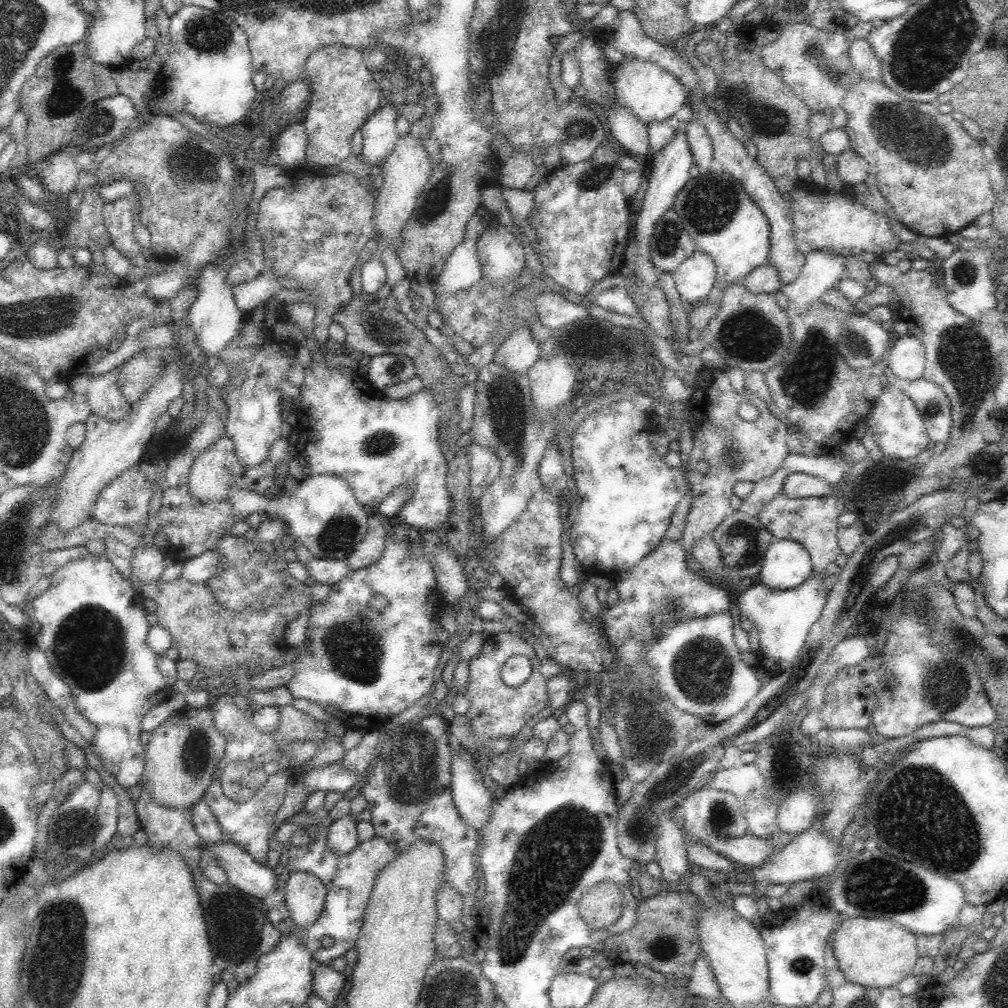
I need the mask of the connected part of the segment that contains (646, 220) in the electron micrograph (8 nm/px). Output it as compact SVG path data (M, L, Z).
M684 130L674 136L672 142L668 142L664 146L664 150L656 153L654 162L652 162L652 170L650 170L650 179L648 180L648 190L644 198L644 204L640 206L638 212L635 212L635 232L636 243L638 243L638 255L635 265L635 280L642 287L657 286L658 270L652 263L650 250L650 241L658 220L676 202L676 198L680 190L688 184L692 176L690 169L694 165L694 158L690 153L688 140Z

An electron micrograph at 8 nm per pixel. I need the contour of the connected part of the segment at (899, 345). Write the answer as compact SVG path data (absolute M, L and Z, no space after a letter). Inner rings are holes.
M908 334L894 337L884 360L898 378L906 382L916 380L925 366L924 343Z

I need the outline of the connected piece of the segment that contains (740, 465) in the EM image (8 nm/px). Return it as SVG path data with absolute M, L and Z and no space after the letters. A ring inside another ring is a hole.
M720 358L717 366L709 366L708 369L703 368L694 378L693 394L689 400L688 408L691 415L693 427L693 449L689 454L686 468L684 468L684 476L686 477L689 490L692 493L692 504L690 512L686 517L685 528L683 535L680 538L681 546L684 553L692 552L692 544L695 544L698 538L711 534L711 532L731 513L729 507L730 496L733 495L732 488L737 482L748 480L748 482L760 482L763 478L770 476L783 466L784 459L789 455L788 445L786 445L786 438L789 435L789 429L786 423L783 423L781 418L774 416L774 410L767 406L766 403L756 396L746 397L736 392L732 385L730 385L730 378L728 377L728 370L732 368L723 358ZM742 402L751 402L756 406L760 415L754 421L745 421L741 419L738 410ZM704 460L710 465L710 469L706 474L701 474L696 469L696 464Z

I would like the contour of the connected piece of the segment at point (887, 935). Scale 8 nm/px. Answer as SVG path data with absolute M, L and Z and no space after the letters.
M849 918L839 924L832 939L834 956L846 980L866 988L897 987L913 972L919 958L915 934L892 919Z

